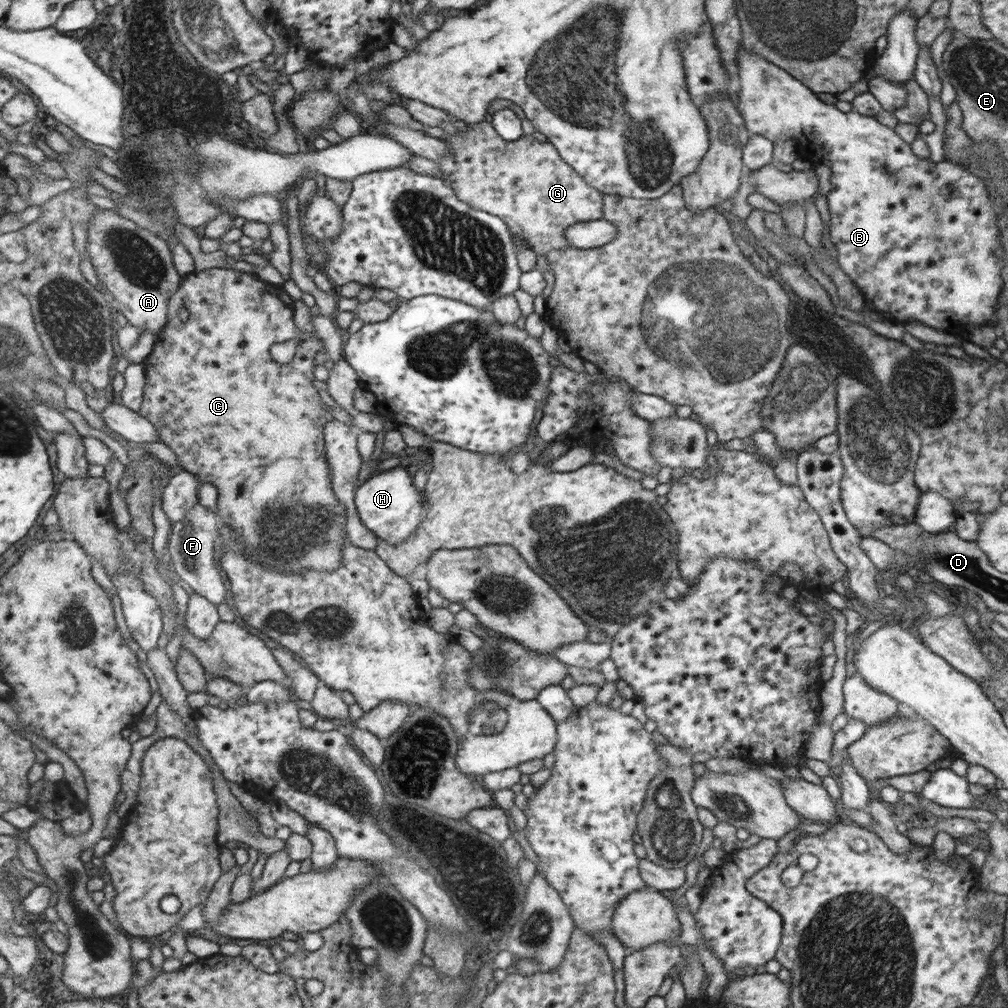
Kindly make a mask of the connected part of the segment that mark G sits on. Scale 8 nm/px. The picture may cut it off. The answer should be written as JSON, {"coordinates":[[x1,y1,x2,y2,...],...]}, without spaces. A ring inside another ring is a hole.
{"coordinates":[[486,120,485,122,476,122,473,125,467,124,467,126,470,129,466,132,457,130,455,135,446,134,446,140,443,142,446,144,449,151,447,156,444,156,444,158,438,160,437,162,440,166,440,178,452,187,458,199,468,203,470,207,485,211,487,214,497,215,500,219,502,219,507,224,508,230,512,234,513,244,517,244,517,242,519,242,521,246,525,246,527,250,531,250,535,256,547,257,549,254,554,254,554,252,558,252,559,250,569,249,566,231,573,225,602,218,604,195,596,188,589,187,588,183,586,183,584,179,582,179,580,175,577,174,576,171,560,157,556,147,552,143,549,143,547,140,541,143,534,139,531,135,524,134,522,134,518,139,512,141,503,139,496,133,496,129,492,126,492,123,489,120]]}

